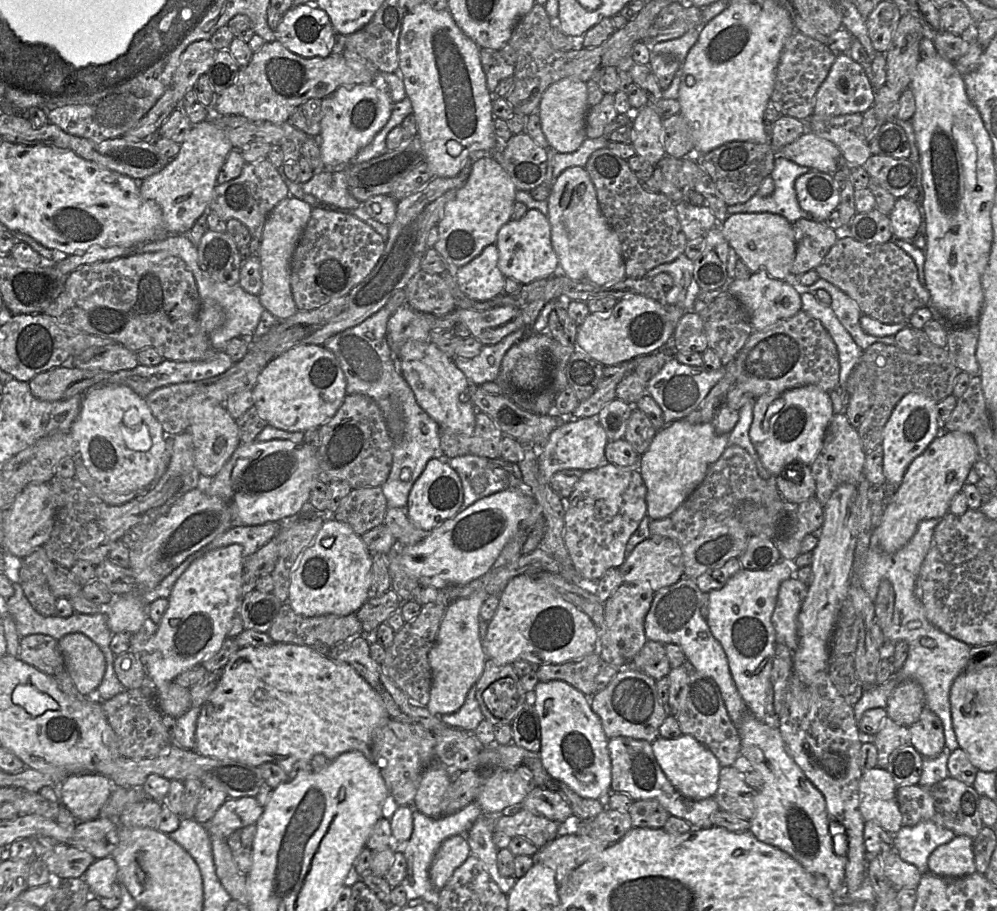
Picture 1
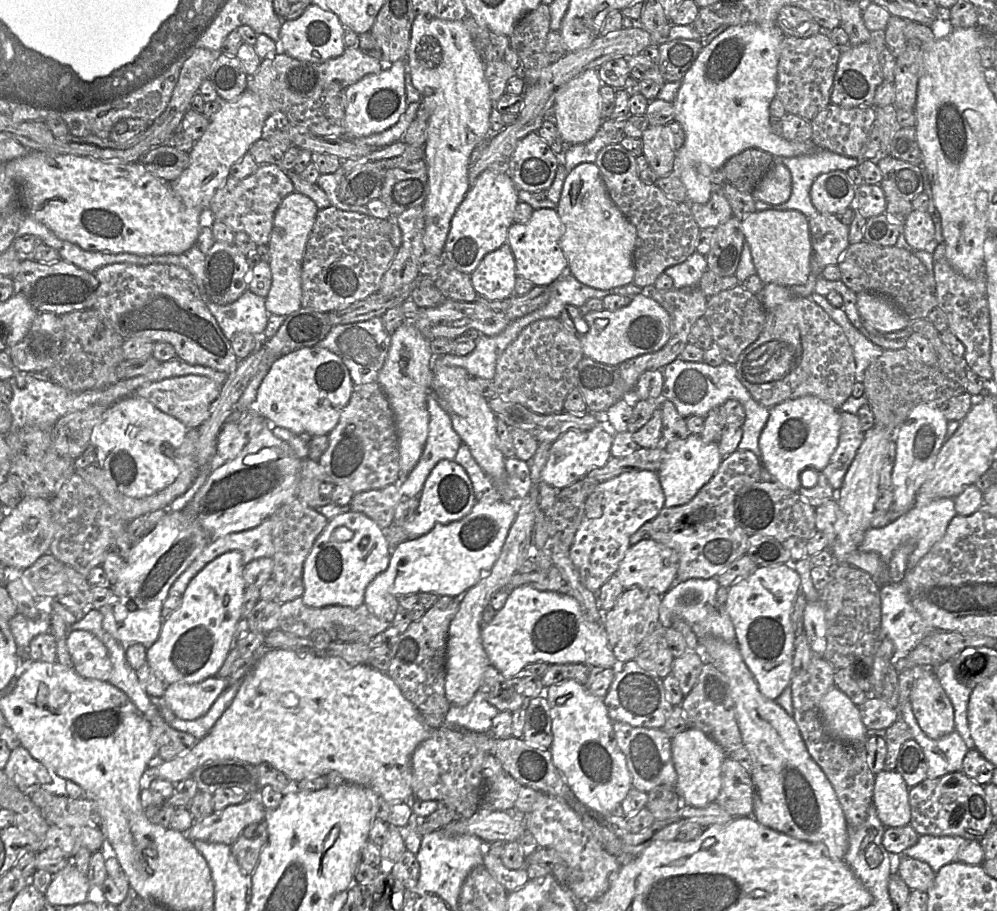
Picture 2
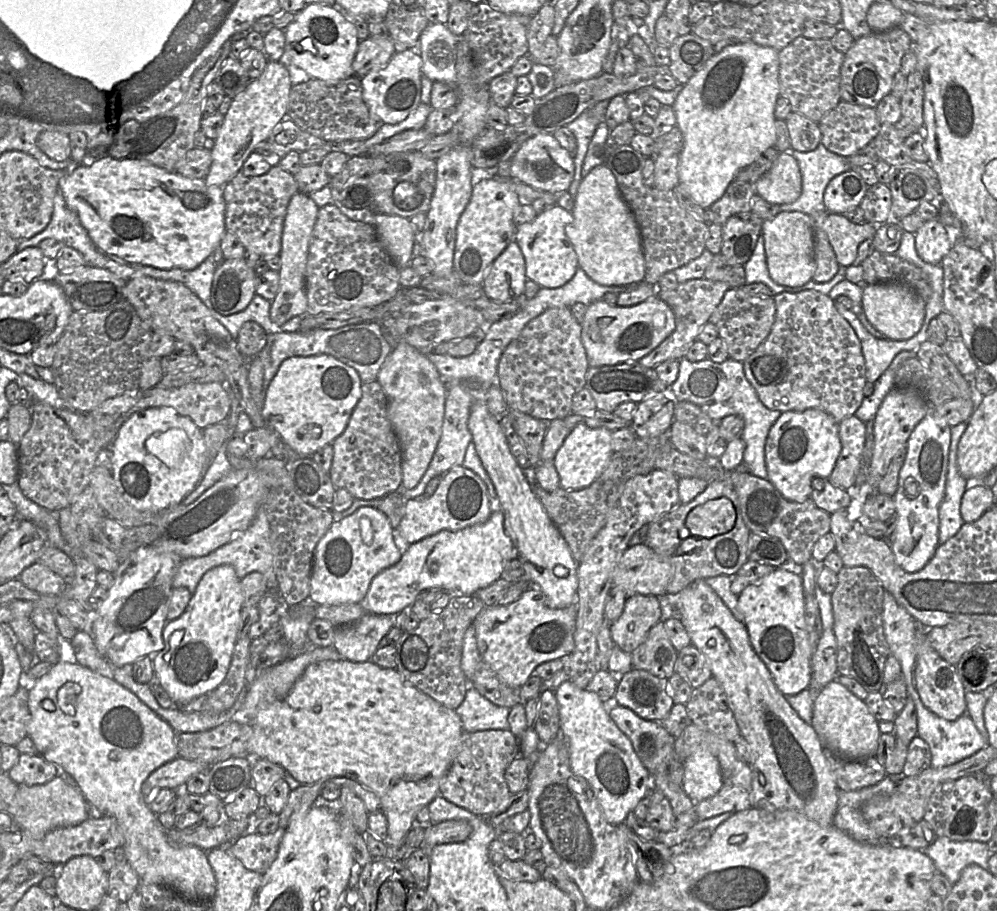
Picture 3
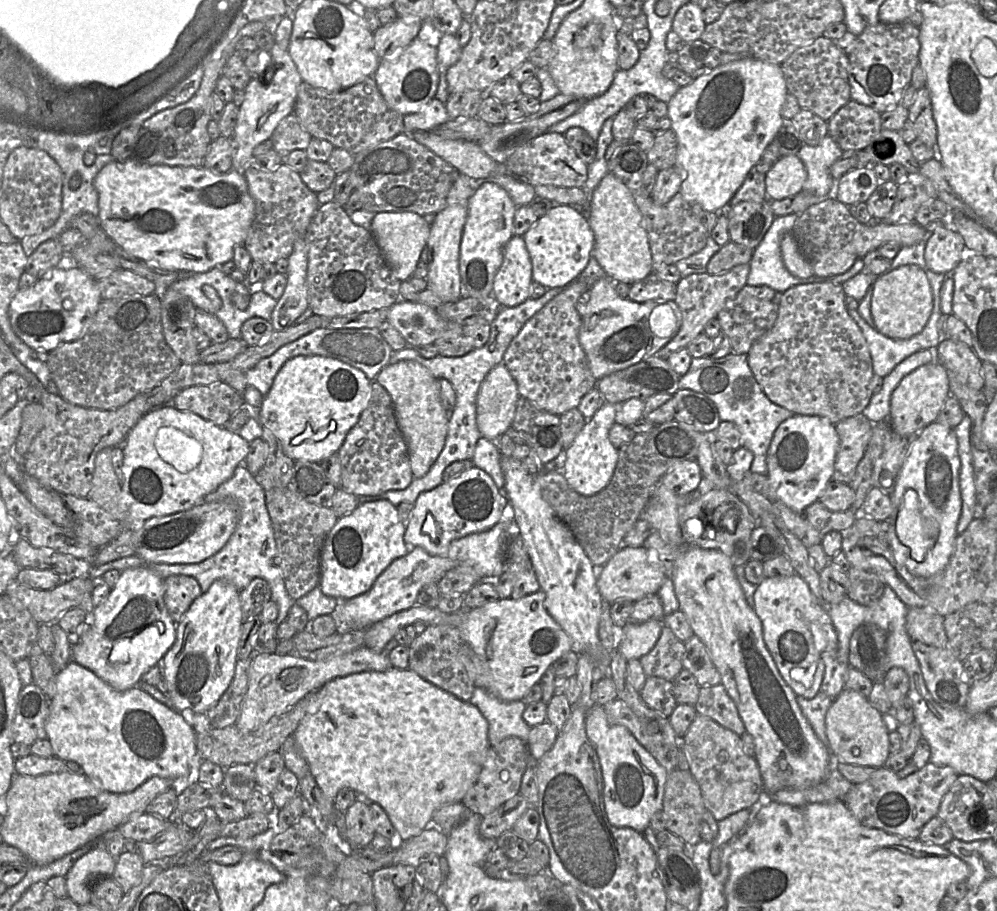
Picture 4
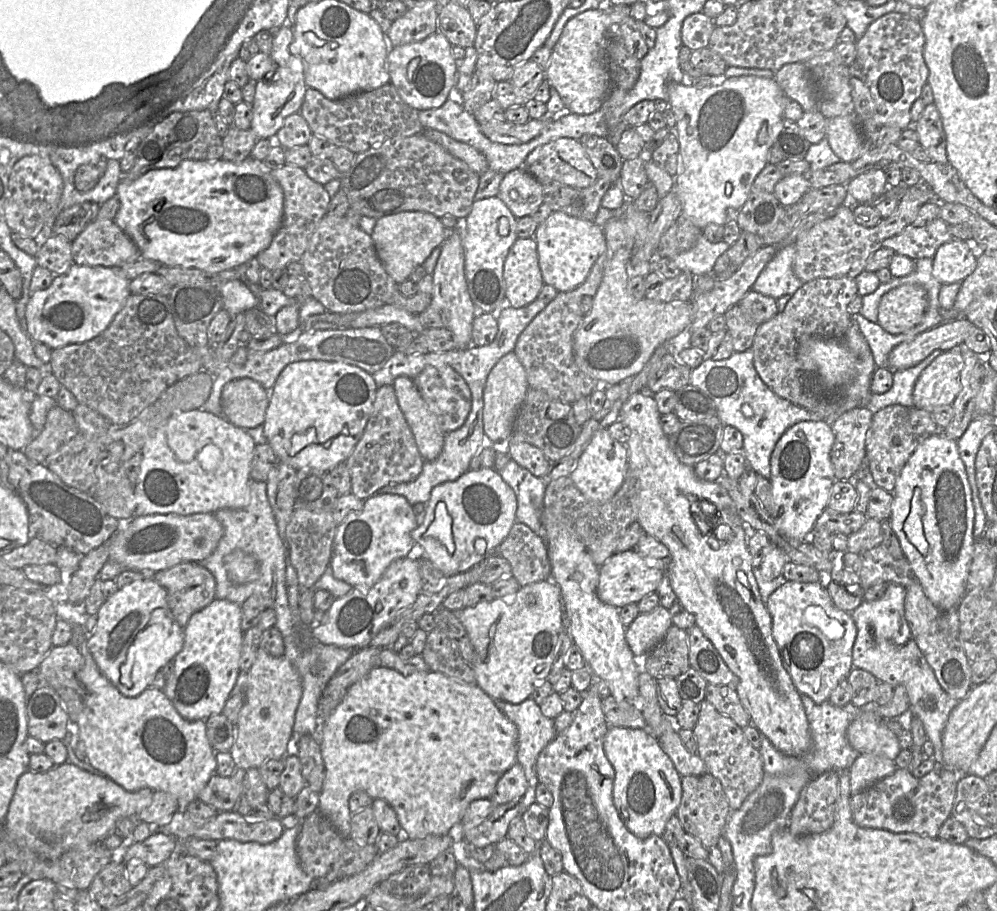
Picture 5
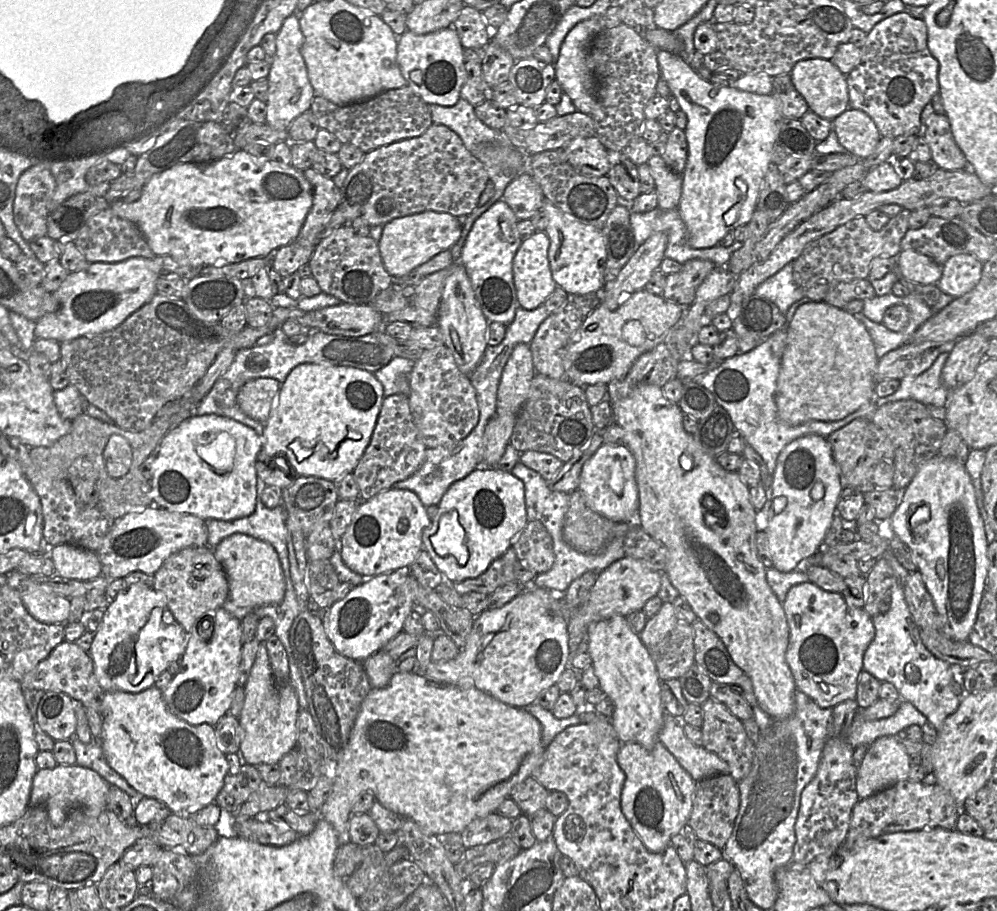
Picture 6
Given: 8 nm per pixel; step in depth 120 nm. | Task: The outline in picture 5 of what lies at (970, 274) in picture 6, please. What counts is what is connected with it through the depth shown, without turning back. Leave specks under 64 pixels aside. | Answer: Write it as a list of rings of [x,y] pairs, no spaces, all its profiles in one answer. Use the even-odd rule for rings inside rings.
[[[954,239],[938,248],[932,264],[932,274],[942,285],[961,283],[976,269],[977,258],[966,241]]]

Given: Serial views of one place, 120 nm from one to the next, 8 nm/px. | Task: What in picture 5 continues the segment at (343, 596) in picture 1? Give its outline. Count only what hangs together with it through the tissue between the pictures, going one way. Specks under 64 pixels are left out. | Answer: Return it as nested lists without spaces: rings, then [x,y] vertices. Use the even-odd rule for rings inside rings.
[[[390,493],[372,495],[364,500],[360,510],[350,512],[336,527],[329,564],[333,576],[353,588],[370,588],[393,561],[408,556],[419,559],[423,555],[422,548],[411,537],[411,532],[419,524],[413,505],[404,496]]]

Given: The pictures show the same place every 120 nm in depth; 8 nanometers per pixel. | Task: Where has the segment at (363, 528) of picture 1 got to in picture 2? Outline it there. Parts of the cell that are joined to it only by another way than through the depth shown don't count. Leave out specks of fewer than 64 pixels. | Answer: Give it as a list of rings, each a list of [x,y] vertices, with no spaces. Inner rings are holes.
[[[396,485],[354,494],[349,504],[350,511],[360,512],[372,519],[381,529],[392,525],[395,510],[401,500]]]

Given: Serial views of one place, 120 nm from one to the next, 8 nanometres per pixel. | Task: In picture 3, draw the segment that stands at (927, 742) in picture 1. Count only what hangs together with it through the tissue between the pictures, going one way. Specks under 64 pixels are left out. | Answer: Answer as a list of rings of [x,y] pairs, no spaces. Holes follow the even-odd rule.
[[[918,626],[916,638],[916,664],[914,682],[924,706],[935,715],[955,721],[966,713],[966,690],[957,674],[955,665],[946,662],[930,645],[926,638],[926,630]]]

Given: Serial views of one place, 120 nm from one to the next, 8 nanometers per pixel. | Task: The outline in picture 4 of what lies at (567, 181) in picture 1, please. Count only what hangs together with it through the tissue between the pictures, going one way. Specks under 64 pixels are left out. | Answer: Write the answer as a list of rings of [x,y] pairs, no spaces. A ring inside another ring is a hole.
[[[607,173],[595,188],[588,222],[595,239],[592,257],[611,279],[632,285],[653,272],[642,214],[629,189],[613,173]]]

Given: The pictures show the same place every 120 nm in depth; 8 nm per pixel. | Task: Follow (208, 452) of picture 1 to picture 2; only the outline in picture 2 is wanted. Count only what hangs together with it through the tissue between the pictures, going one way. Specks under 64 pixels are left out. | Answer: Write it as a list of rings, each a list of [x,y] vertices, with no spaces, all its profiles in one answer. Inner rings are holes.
[[[227,420],[217,437],[216,455],[212,459],[212,470],[216,470],[225,462],[235,459],[246,445],[246,440],[239,429],[239,420]]]

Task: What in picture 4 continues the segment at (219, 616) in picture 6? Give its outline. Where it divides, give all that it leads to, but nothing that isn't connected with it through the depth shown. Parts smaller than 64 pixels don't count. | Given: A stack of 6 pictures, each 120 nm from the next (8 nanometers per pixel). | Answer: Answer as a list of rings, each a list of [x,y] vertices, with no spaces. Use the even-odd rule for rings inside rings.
[[[217,579],[206,592],[202,592],[190,605],[182,619],[176,623],[176,640],[160,661],[160,668],[168,684],[174,709],[191,709],[206,713],[229,687],[238,660],[238,649],[243,624],[240,591],[230,582]]]

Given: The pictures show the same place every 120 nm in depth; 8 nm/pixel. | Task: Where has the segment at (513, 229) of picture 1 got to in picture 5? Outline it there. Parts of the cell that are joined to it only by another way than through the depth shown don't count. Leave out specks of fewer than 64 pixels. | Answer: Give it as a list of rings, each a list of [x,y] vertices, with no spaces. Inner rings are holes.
[[[553,211],[538,227],[533,236],[537,243],[539,267],[545,284],[551,285],[558,292],[572,291],[587,278],[598,257],[606,252],[606,242],[601,227],[594,221],[569,216],[564,212]]]

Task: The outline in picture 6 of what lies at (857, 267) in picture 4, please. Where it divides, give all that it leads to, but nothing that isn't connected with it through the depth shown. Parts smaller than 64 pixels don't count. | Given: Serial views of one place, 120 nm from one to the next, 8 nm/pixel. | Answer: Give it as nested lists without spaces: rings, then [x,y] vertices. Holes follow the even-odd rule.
[[[793,262],[786,264],[776,274],[762,282],[754,294],[772,301],[785,315],[790,306],[804,297],[793,277]]]

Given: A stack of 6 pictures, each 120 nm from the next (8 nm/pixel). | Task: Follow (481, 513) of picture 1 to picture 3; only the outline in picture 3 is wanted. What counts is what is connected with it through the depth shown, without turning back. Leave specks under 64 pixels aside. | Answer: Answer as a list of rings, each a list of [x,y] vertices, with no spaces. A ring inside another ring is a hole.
[[[495,510],[489,519],[478,525],[458,531],[442,530],[418,542],[412,543],[396,564],[377,574],[371,581],[366,596],[361,601],[367,613],[375,615],[398,614],[411,607],[418,595],[430,588],[440,588],[447,593],[459,591],[465,595],[473,595],[477,590],[485,588],[502,577],[506,565],[518,556],[516,538],[511,531],[508,517],[503,510]]]

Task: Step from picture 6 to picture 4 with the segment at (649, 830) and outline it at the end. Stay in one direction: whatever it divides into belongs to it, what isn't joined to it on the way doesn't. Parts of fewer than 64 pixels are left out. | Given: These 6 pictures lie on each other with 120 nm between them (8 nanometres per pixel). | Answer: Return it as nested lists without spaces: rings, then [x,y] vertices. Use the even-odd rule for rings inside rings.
[[[595,704],[585,719],[586,734],[599,758],[603,780],[603,804],[606,816],[613,826],[629,827],[642,833],[650,824],[654,813],[661,811],[668,772],[635,739],[623,725],[611,723],[602,705]]]

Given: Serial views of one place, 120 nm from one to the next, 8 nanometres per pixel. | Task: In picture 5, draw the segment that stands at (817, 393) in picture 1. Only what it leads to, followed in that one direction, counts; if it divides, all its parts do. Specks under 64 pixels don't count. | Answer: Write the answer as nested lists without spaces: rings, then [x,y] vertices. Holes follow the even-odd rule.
[[[802,421],[788,428],[771,455],[773,517],[789,540],[808,540],[819,515],[827,508],[836,481],[831,462],[834,433],[825,421]]]

